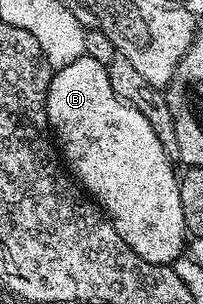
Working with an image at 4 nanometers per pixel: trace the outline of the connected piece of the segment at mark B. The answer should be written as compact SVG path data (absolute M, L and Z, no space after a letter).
M85 56L74 60L74 64L66 64L66 68L55 71L52 75L52 83L48 86L47 112L48 124L51 133L54 135L55 145L62 155L67 169L74 175L75 181L79 183L89 195L94 196L96 205L104 211L108 221L111 222L113 228L118 232L118 236L122 236L122 240L126 240L126 244L130 244L130 248L134 248L134 252L138 252L138 256L142 256L142 260L146 260L150 264L166 266L175 263L176 259L185 253L184 238L186 239L178 170L172 167L173 159L162 148L162 140L158 140L154 128L150 128L150 120L146 120L146 116L142 116L142 112L138 112L138 108L134 108L129 102L123 102L114 92L114 88L110 88L108 67L98 64L98 60Z

